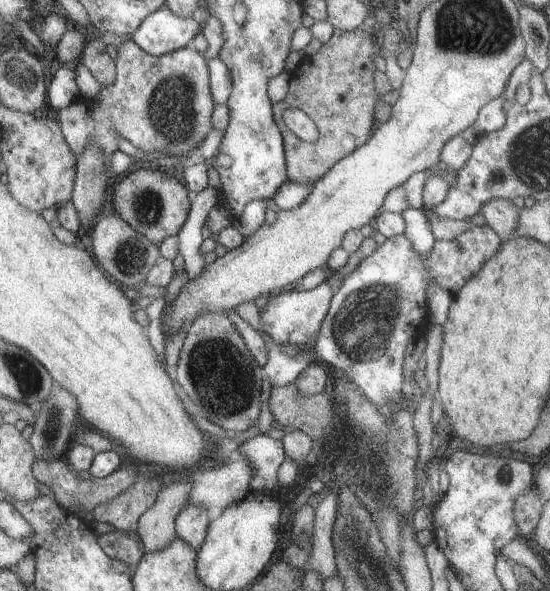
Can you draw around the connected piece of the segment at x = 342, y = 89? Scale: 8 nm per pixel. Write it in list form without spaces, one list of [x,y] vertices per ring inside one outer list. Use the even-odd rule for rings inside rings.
[[[371,24],[364,28],[359,27],[354,31],[335,29],[331,38],[324,42],[315,54],[305,55],[297,68],[290,73],[289,91],[285,99],[277,104],[272,104],[274,121],[280,128],[284,142],[289,181],[313,184],[327,174],[336,162],[351,154],[356,148],[363,146],[371,138],[378,124],[375,117],[375,104],[382,99],[375,91],[373,72],[376,67],[371,56],[383,52],[383,50],[378,31]],[[287,109],[301,109],[314,118],[320,132],[319,138],[314,143],[302,141],[292,130],[289,130],[283,118],[283,113]]]

